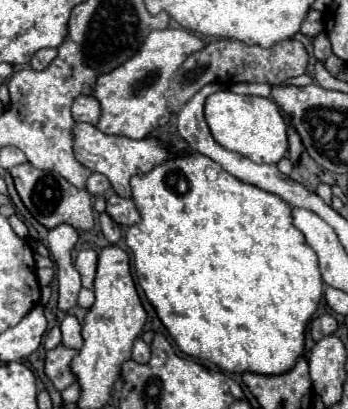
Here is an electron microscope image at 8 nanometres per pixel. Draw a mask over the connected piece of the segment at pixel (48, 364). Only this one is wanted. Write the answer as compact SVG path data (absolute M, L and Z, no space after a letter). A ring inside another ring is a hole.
M57 345L55 349L47 351L45 357L45 373L53 381L53 385L63 391L75 381L75 375L71 371L71 361L77 355L75 349L69 349L65 345Z

